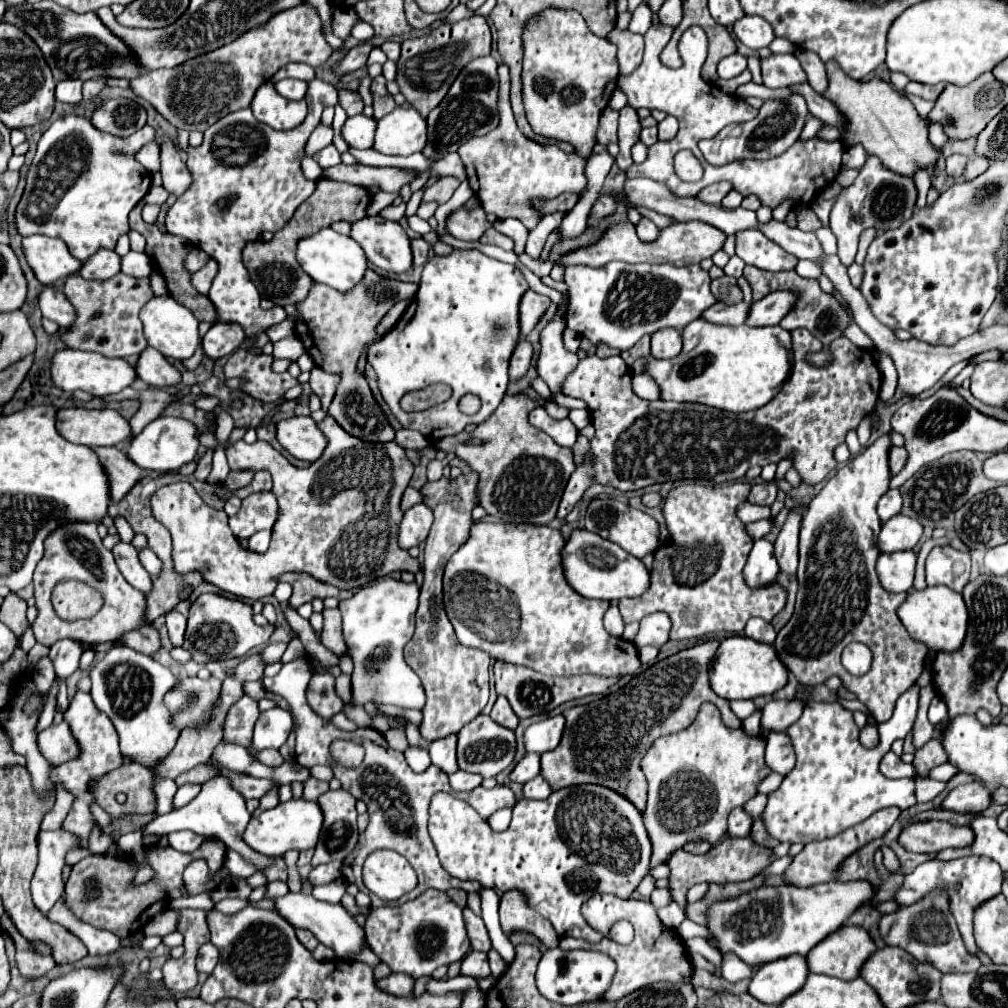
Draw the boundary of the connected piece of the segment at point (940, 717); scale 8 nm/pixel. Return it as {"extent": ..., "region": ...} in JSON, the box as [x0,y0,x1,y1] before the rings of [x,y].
{"extent":[928,697,948,725],"region":[[[934,697],[934,699],[932,699],[932,703],[930,703],[928,719],[930,719],[930,723],[932,723],[932,725],[936,725],[936,723],[940,723],[940,721],[946,721],[946,719],[948,719],[946,707],[944,707],[944,703],[940,703],[940,699],[938,699],[938,697]]]}

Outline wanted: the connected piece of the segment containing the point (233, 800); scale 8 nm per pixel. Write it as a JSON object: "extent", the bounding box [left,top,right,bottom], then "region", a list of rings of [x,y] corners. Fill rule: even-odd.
{"extent":[144,777,274,871],"region":[[[214,777],[214,779],[208,779],[204,785],[202,785],[202,791],[198,793],[198,797],[194,801],[190,801],[186,807],[182,809],[176,809],[176,811],[170,811],[168,815],[160,815],[156,817],[154,821],[150,821],[146,827],[144,827],[144,835],[146,833],[156,833],[156,835],[168,835],[172,831],[182,831],[182,829],[190,829],[190,831],[196,831],[198,835],[216,835],[220,837],[220,841],[228,847],[228,849],[234,849],[238,851],[246,861],[254,863],[258,867],[258,871],[266,871],[272,863],[274,863],[274,857],[266,857],[266,855],[260,855],[256,851],[252,851],[244,841],[242,841],[242,831],[246,827],[246,823],[250,821],[252,815],[248,815],[246,811],[246,805],[244,805],[244,797],[230,787],[230,781],[224,779],[224,777]]]}

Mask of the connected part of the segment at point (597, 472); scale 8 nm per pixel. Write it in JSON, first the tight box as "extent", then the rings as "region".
{"extent":[558,329,882,519],"region":[[[794,329],[790,333],[794,361],[792,373],[784,381],[784,387],[778,391],[776,399],[768,403],[768,407],[760,407],[760,411],[746,411],[740,415],[718,411],[716,407],[704,407],[698,403],[644,401],[632,393],[632,373],[620,357],[600,359],[596,355],[590,355],[586,359],[580,359],[572,375],[564,379],[564,387],[560,387],[560,391],[562,395],[586,401],[596,433],[590,439],[590,449],[586,453],[584,465],[576,467],[564,489],[558,519],[564,519],[572,511],[572,507],[582,499],[582,495],[594,481],[620,491],[634,491],[654,483],[680,479],[714,479],[714,483],[728,483],[744,477],[752,465],[764,467],[768,463],[778,463],[784,457],[794,457],[796,471],[800,473],[802,483],[818,485],[820,481],[824,481],[836,467],[834,449],[844,441],[848,429],[856,429],[866,415],[874,415],[882,377],[878,365],[874,363],[874,357],[866,349],[856,347],[846,337],[834,339],[830,343],[830,353],[834,355],[834,363],[830,367],[812,367],[806,363],[804,355],[810,351],[820,351],[824,345],[808,329]]]}

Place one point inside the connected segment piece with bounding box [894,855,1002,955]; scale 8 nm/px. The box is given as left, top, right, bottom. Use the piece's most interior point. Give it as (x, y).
(969, 881)

